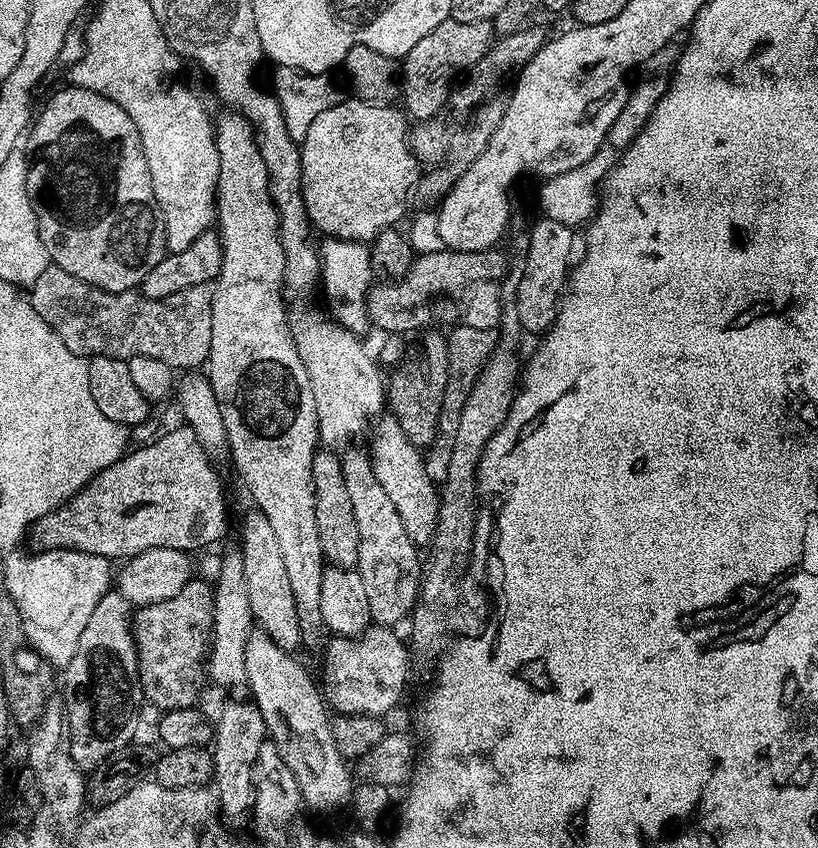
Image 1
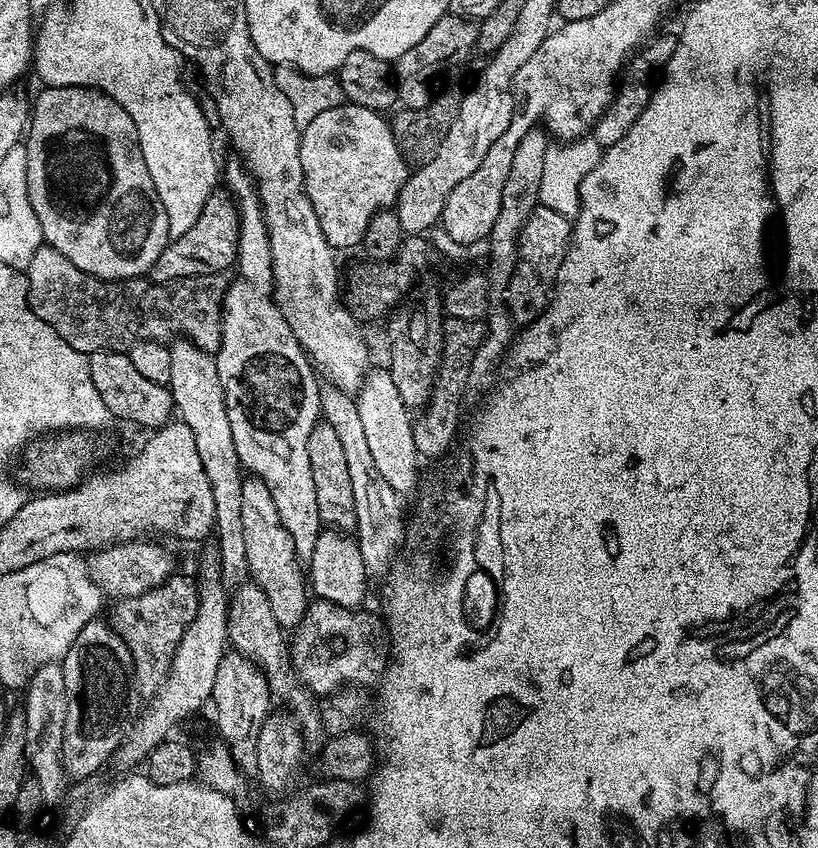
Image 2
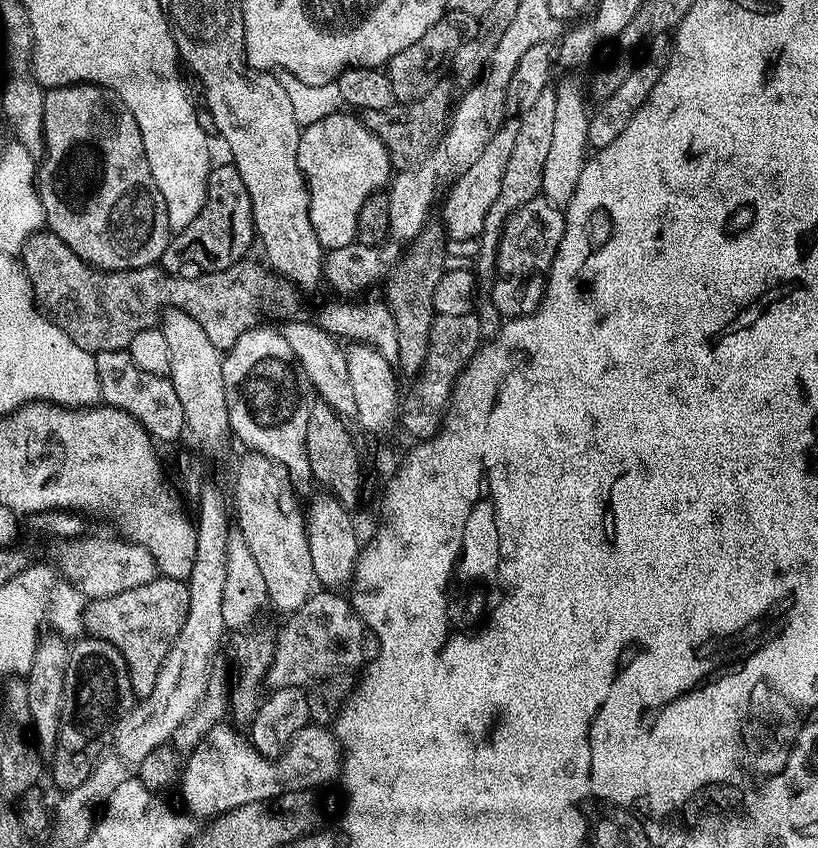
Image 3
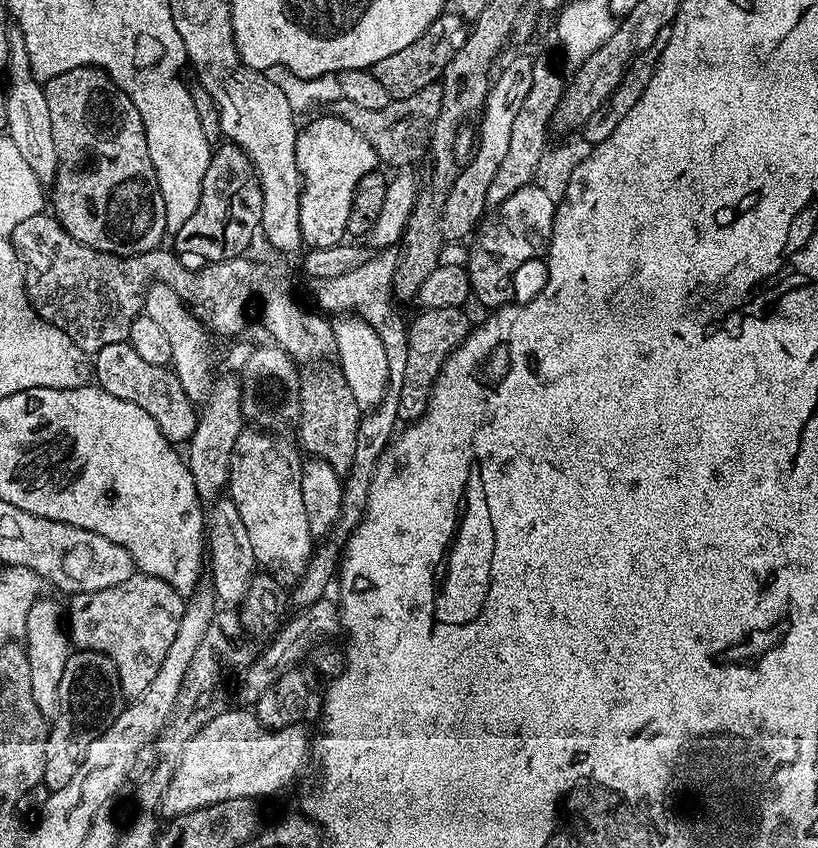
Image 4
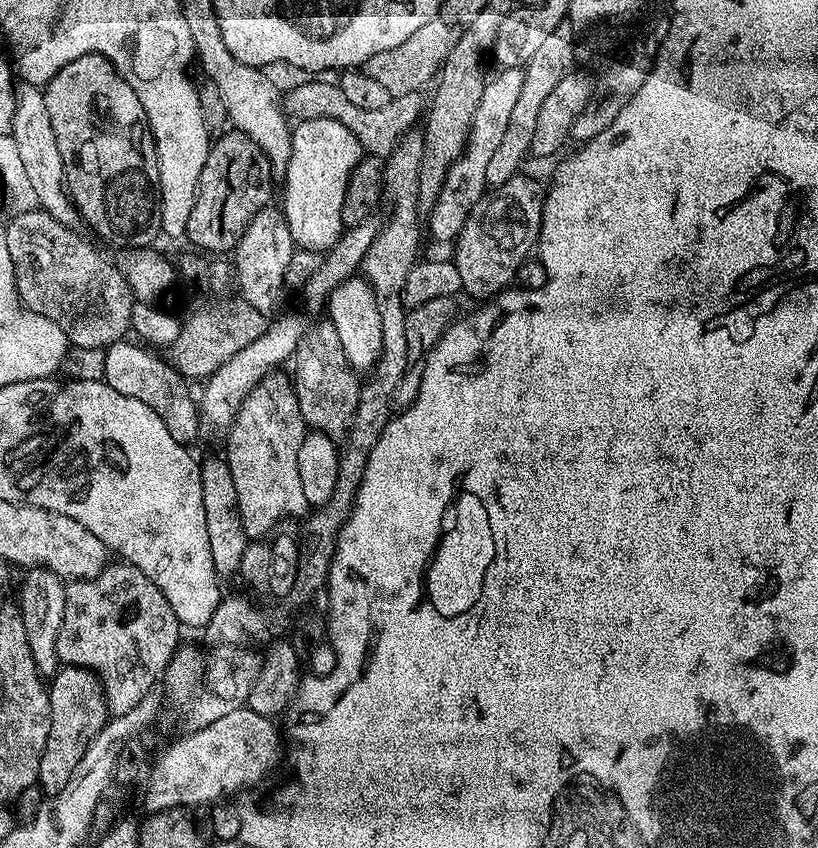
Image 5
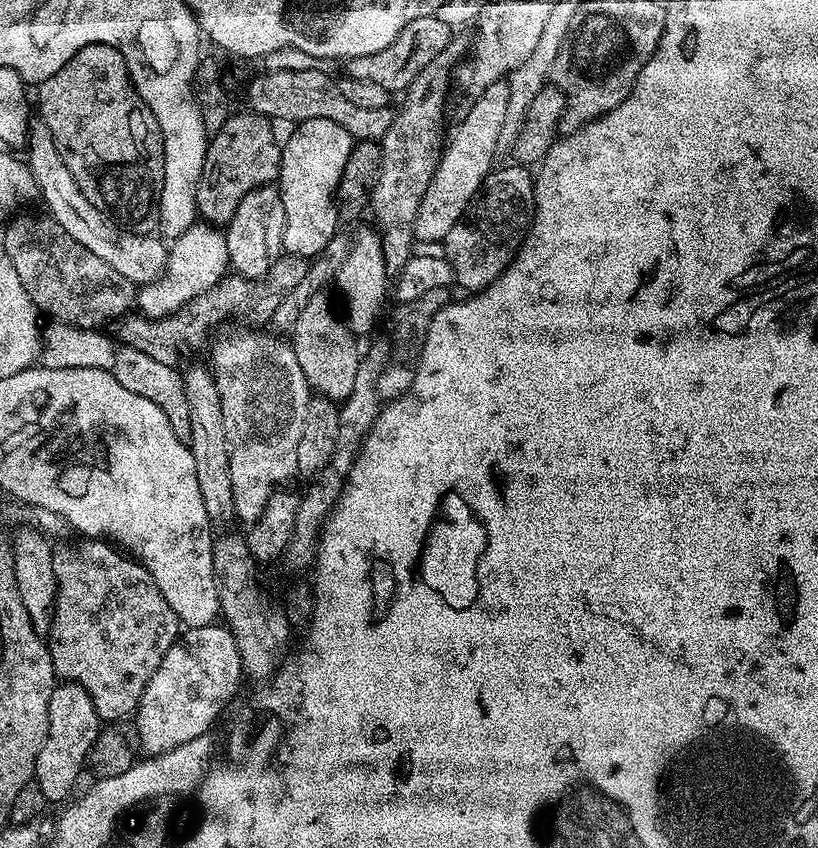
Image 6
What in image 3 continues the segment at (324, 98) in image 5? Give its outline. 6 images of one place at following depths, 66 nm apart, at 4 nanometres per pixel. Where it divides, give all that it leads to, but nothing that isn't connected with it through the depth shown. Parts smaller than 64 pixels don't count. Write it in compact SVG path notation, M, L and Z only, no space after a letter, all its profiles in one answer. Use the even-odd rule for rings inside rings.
M441 78L434 90L430 90L430 94L422 94L422 98L397 102L389 108L363 113L364 125L378 137L382 146L386 146L393 169L414 168L423 160L427 160L439 146L454 107L452 88L454 89L454 84L451 79Z

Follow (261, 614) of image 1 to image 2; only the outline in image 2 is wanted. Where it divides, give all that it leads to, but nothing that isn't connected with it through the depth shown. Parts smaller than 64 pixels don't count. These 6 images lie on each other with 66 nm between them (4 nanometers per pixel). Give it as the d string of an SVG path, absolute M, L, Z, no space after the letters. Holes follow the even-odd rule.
M248 478L242 486L242 534L246 538L247 575L266 596L266 602L270 604L270 610L274 612L280 627L285 630L295 629L309 606L310 588L294 542L290 534L286 534L278 506L274 506L274 498L262 480Z

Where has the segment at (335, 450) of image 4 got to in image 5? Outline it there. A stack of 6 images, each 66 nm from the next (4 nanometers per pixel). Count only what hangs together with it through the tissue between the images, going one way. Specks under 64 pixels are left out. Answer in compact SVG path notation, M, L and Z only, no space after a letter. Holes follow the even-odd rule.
M331 322L323 323L314 325L309 332L307 329L301 335L294 357L294 387L305 425L333 438L340 438L352 424L362 384L356 381L357 373L346 358L346 350L342 350L342 342L338 342L338 330L334 330Z

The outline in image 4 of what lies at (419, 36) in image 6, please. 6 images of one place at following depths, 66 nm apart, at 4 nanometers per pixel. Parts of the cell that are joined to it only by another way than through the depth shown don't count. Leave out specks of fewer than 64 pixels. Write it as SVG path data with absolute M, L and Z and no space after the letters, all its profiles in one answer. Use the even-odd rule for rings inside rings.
M441 14L427 30L410 46L398 50L398 54L389 54L387 58L382 58L372 69L374 78L382 82L386 94L390 94L393 100L410 98L410 94L418 94L422 86L430 86L433 82L439 81L444 75L446 66L450 58L456 53L456 49L464 41L466 35L465 21L459 20L457 16Z

